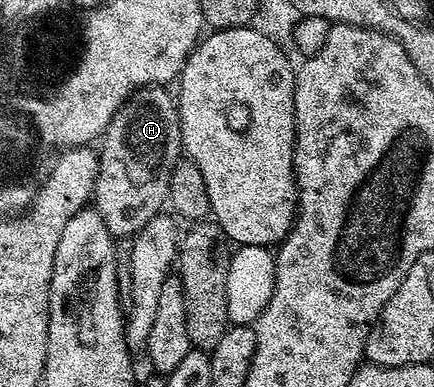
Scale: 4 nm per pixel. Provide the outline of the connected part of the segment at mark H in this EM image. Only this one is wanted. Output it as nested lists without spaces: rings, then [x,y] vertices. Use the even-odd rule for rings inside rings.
[[[165,86],[139,87],[123,103],[112,121],[100,136],[98,151],[98,176],[94,182],[92,206],[100,213],[108,233],[115,237],[133,237],[167,206],[168,177],[176,166],[182,150],[182,130],[178,120],[178,105],[173,94]]]

